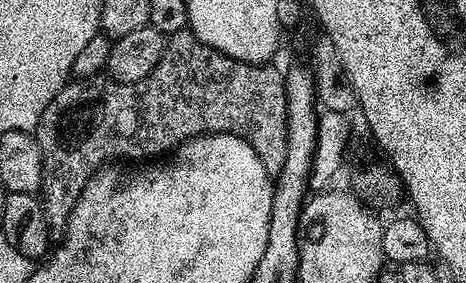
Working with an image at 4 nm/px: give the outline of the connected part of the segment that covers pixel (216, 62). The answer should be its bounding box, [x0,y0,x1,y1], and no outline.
[33,29,287,229]

